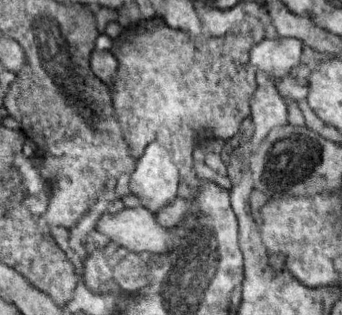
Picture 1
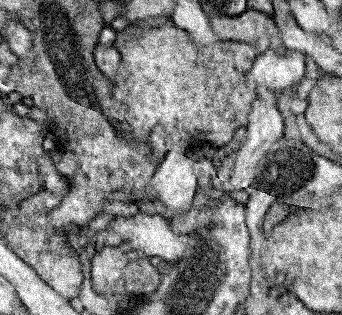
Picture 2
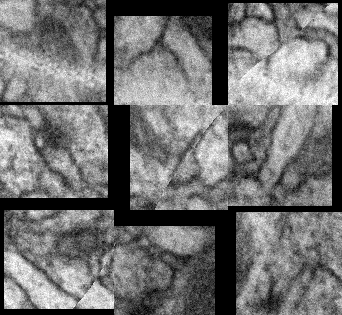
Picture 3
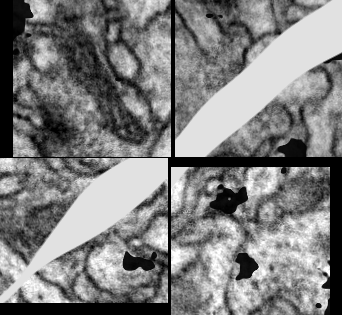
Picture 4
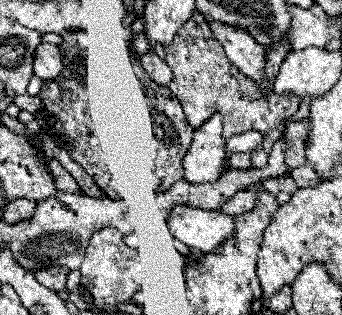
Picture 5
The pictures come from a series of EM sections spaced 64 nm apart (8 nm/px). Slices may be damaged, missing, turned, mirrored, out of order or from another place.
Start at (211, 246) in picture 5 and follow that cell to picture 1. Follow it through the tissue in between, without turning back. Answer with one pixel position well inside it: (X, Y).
(134, 228)

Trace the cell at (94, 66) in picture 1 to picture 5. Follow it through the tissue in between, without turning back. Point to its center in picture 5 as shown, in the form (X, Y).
(159, 71)

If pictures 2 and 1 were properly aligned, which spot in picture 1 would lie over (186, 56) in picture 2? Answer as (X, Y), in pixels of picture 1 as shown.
(182, 55)

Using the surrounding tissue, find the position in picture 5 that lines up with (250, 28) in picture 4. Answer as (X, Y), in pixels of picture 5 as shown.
(291, 38)

